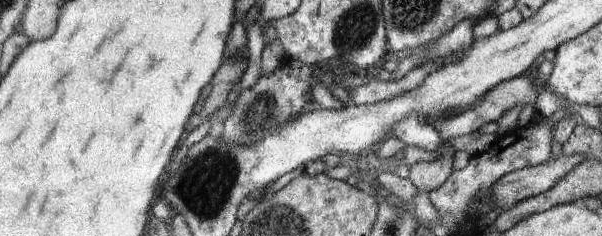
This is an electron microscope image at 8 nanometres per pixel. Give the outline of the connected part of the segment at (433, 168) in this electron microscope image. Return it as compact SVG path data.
M446 149L439 156L439 161L419 161L410 167L409 180L419 192L428 194L447 181L452 172L451 163L453 163L452 150Z

